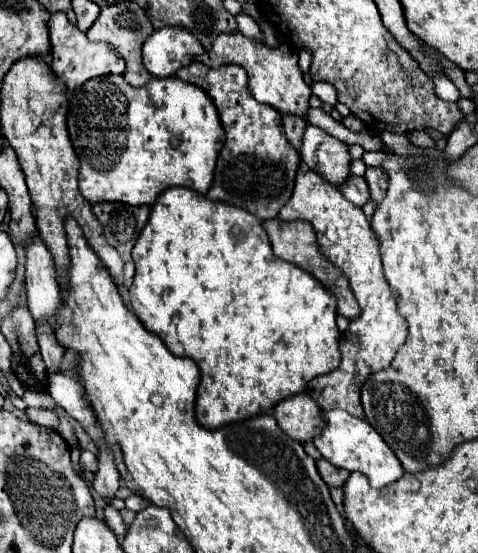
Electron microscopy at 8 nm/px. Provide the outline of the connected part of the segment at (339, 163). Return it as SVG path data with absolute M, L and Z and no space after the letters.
M308 124L304 130L300 156L310 170L334 186L340 186L350 176L352 156L348 146L314 124Z

